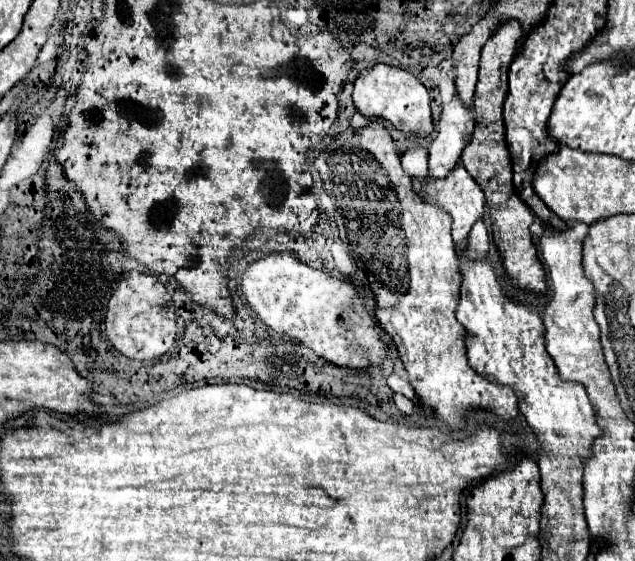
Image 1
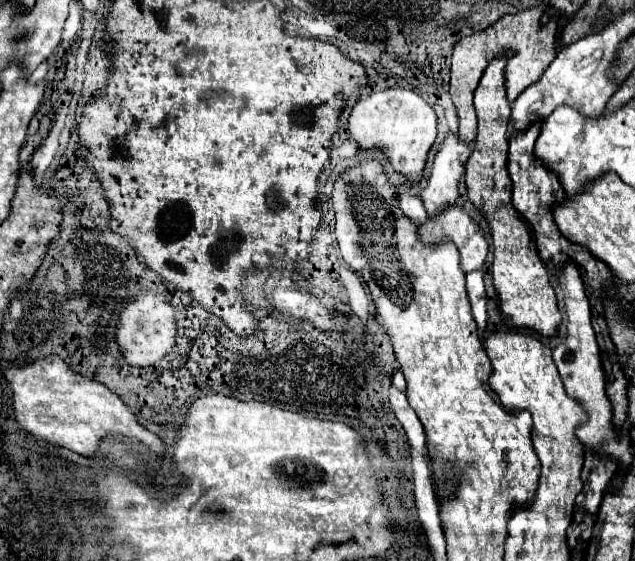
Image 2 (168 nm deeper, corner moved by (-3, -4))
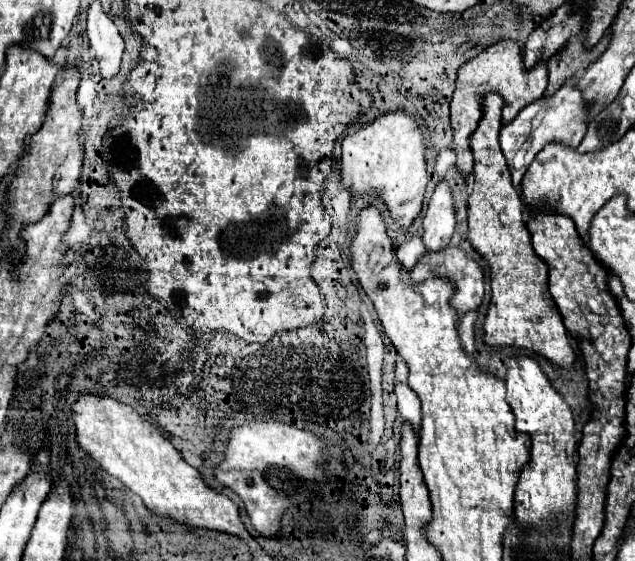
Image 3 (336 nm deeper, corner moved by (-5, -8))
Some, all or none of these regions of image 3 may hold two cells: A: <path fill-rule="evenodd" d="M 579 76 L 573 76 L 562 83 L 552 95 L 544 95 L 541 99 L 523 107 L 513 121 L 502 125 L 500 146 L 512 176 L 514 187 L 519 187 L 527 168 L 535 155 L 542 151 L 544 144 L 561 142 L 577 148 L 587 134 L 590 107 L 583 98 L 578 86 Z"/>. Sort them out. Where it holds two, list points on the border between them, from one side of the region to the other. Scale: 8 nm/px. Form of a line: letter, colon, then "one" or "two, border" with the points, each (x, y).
A: one

